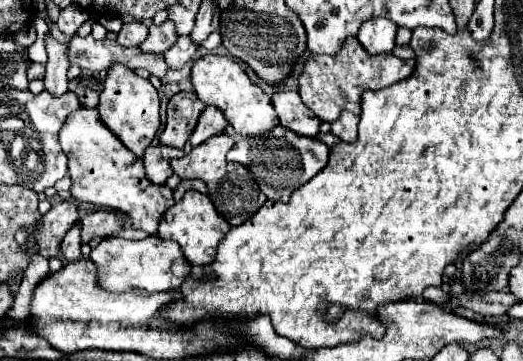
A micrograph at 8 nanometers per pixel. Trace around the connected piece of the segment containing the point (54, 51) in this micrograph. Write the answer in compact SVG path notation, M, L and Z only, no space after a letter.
M46 36L46 38L44 38L44 44L46 44L46 52L50 54L48 64L46 64L44 88L46 88L52 96L62 96L62 94L68 90L66 72L68 72L68 66L70 66L66 48L64 48L64 44L54 42L52 36Z

